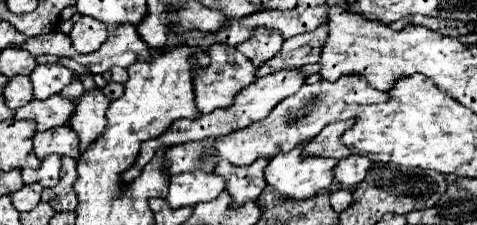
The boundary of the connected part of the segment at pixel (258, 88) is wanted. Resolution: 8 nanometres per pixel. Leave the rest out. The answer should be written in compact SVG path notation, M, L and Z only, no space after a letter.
M296 68L294 70L280 70L280 72L274 72L274 74L268 74L264 78L258 78L256 82L252 82L252 86L246 86L238 96L236 96L236 102L232 102L232 106L228 106L228 110L214 110L212 114L202 114L194 120L176 120L162 136L158 136L156 140L148 140L148 142L142 142L140 146L140 154L134 162L132 168L128 168L126 172L120 174L120 182L122 186L130 184L138 174L140 174L140 168L144 168L152 158L154 154L162 148L162 146L172 146L172 144L184 144L184 142L192 142L192 140L204 140L204 138L210 138L210 136L222 136L222 134L228 134L232 130L238 130L238 128L244 128L256 120L262 120L270 114L270 110L284 98L296 94L300 90L300 86L304 84L304 78Z

